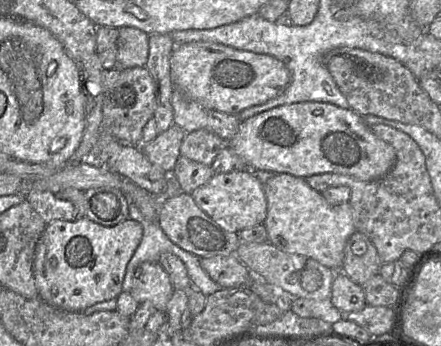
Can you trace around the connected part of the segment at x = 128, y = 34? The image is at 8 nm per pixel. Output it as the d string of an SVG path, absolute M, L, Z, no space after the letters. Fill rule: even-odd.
M121 27L118 30L116 68L145 66L149 54L149 35L133 27Z

